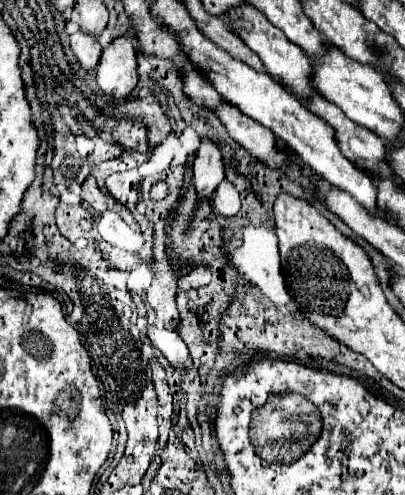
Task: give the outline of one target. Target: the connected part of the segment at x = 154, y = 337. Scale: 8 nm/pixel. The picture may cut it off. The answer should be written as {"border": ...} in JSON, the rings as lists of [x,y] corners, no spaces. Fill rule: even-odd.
{"border":[[[148,327],[148,339],[152,341],[154,347],[162,351],[162,355],[170,361],[174,369],[190,369],[192,367],[192,357],[182,341],[182,337],[176,331],[160,329],[160,327]]]}

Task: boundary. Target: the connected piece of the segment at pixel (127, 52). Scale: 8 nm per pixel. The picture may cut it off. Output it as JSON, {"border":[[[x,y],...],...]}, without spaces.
{"border":[[[126,37],[114,39],[100,55],[96,67],[96,81],[104,95],[114,101],[126,99],[138,83],[136,47]]]}

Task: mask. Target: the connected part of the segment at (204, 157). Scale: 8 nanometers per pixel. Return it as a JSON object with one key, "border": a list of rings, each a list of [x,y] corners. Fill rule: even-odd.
{"border":[[[202,139],[202,145],[194,159],[194,187],[198,193],[198,201],[208,199],[222,181],[224,181],[222,153],[210,139]]]}

